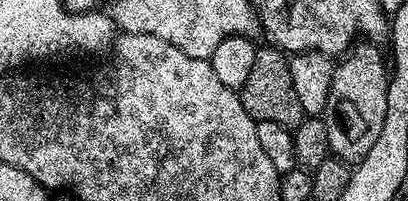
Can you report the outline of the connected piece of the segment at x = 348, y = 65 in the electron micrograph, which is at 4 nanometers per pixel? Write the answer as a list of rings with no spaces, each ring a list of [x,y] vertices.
[[[368,40],[357,41],[335,63],[330,92],[324,105],[322,117],[326,124],[326,136],[330,139],[331,157],[340,158],[349,164],[360,162],[366,156],[366,152],[370,152],[374,140],[378,140],[378,132],[382,132],[382,120],[386,120],[386,92],[388,91],[390,70],[386,65],[385,51],[383,54],[376,46],[379,45]]]

